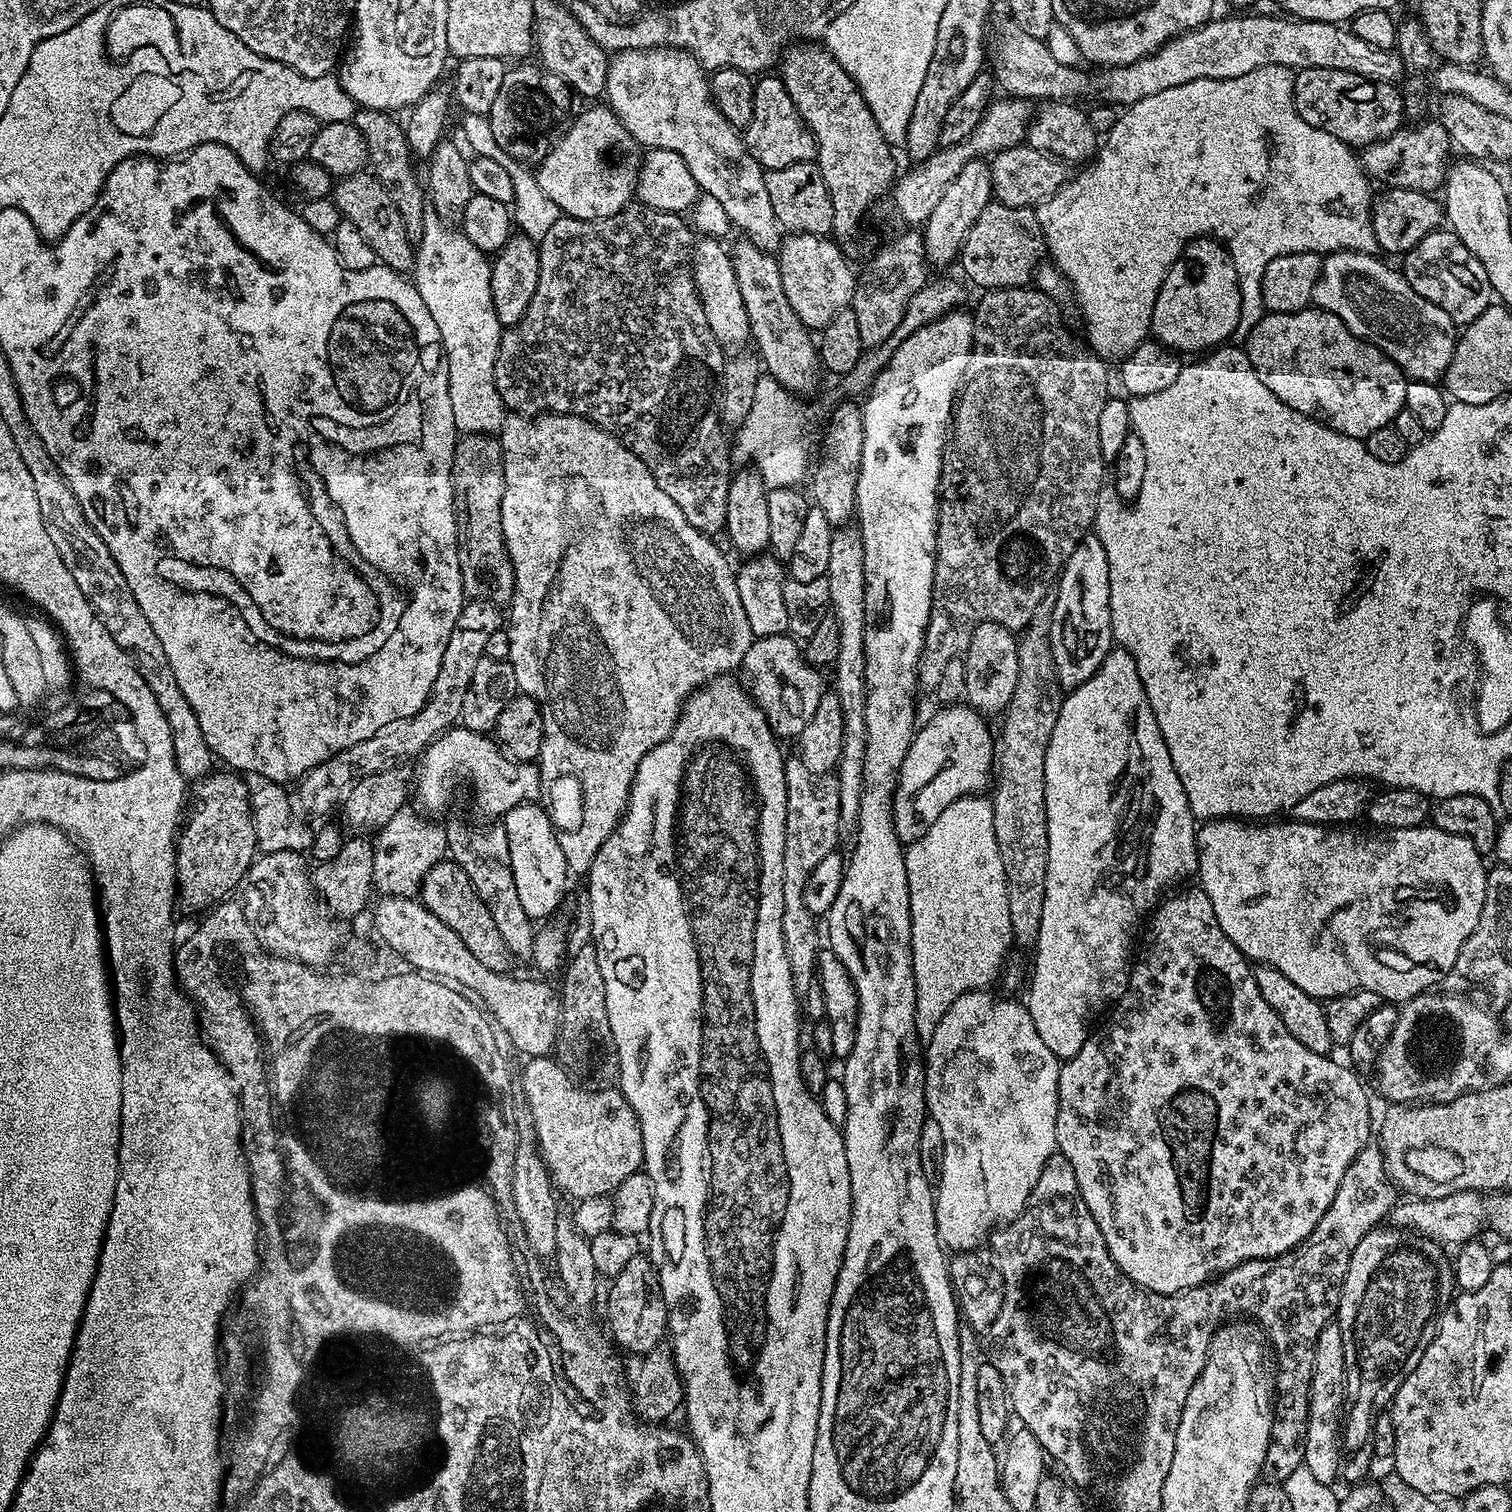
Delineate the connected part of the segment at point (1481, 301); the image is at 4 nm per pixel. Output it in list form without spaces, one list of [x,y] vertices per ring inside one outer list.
[[[1437,230],[1426,234],[1426,238],[1418,242],[1418,246],[1403,253],[1402,260],[1402,274],[1410,287],[1422,298],[1426,298],[1426,302],[1434,302],[1434,306],[1446,310],[1452,323],[1457,326],[1474,322],[1493,303],[1490,278],[1486,278],[1482,262],[1478,262],[1478,258],[1474,258],[1474,254],[1466,250],[1466,246],[1451,230]]]

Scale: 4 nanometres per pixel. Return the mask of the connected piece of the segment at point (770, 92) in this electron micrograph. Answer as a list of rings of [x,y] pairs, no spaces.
[[[764,74],[755,81],[754,114],[742,130],[748,152],[760,163],[761,168],[785,168],[795,164],[815,161],[816,139],[801,118],[796,103],[790,98],[784,81],[776,74]]]

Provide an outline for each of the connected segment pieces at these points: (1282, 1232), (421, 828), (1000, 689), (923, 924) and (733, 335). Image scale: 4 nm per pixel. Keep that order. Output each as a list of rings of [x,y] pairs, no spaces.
[[[1193,886],[1189,892],[1180,892],[1177,896],[1171,896],[1169,895],[1167,897],[1169,900],[1165,899],[1151,913],[1152,925],[1149,926],[1148,933],[1144,936],[1144,945],[1141,948],[1139,945],[1138,955],[1131,965],[1128,988],[1120,995],[1119,1000],[1115,1001],[1111,1011],[1107,1013],[1107,1016],[1109,1015],[1108,1021],[1097,1032],[1093,1031],[1089,1035],[1088,1041],[1084,1043],[1082,1050],[1078,1050],[1078,1054],[1074,1054],[1069,1060],[1061,1063],[1058,1074],[1058,1122],[1056,1123],[1058,1152],[1064,1155],[1073,1166],[1074,1176],[1077,1179],[1077,1190],[1081,1198],[1085,1200],[1093,1221],[1097,1223],[1098,1232],[1105,1238],[1106,1246],[1109,1248],[1114,1262],[1117,1263],[1122,1274],[1128,1276],[1137,1287],[1147,1288],[1149,1292],[1161,1292],[1164,1296],[1183,1294],[1189,1288],[1198,1288],[1201,1284],[1207,1284],[1220,1273],[1237,1268],[1239,1264],[1245,1264],[1248,1260],[1274,1260],[1277,1256],[1286,1254],[1299,1246],[1308,1237],[1310,1230],[1314,1230],[1314,1226],[1318,1226],[1322,1214],[1326,1214],[1326,1210],[1334,1202],[1334,1194],[1338,1194],[1342,1174],[1346,1174],[1350,1162],[1354,1162],[1354,1158],[1369,1143],[1368,1131],[1371,1128],[1373,1131],[1374,1128],[1374,1120],[1372,1124],[1372,1116],[1368,1113],[1368,1092],[1364,1089],[1363,1082],[1355,1076],[1357,1073],[1347,1063],[1344,1065],[1332,1060],[1331,1055],[1323,1056],[1322,1054],[1314,1054],[1314,1050],[1306,1050],[1306,1046],[1302,1046],[1302,1042],[1298,1042],[1298,1038],[1294,1038],[1294,1034],[1290,1034],[1290,1030],[1286,1030],[1286,1026],[1282,1026],[1282,1018],[1278,1018],[1278,1014],[1274,1014],[1274,1010],[1270,1010],[1270,1006],[1266,1006],[1266,998],[1262,998],[1262,994],[1258,991],[1256,974],[1248,957],[1240,953],[1238,946],[1234,946],[1234,942],[1230,942],[1230,938],[1226,938],[1222,926],[1218,926],[1218,914],[1214,914],[1214,906],[1203,888]]]
[[[408,806],[400,808],[398,814],[394,814],[394,818],[390,818],[390,822],[386,822],[386,826],[382,826],[375,835],[374,888],[377,893],[386,896],[415,897],[420,891],[426,874],[430,874],[432,867],[445,859],[448,851],[448,832],[446,828],[443,828],[440,824],[435,824],[432,821],[435,819],[429,818],[419,811],[416,811],[417,813],[411,812],[410,809],[411,807]]]
[[[993,620],[982,622],[974,630],[970,638],[970,646],[966,655],[963,657],[964,667],[966,668],[966,686],[964,696],[967,703],[981,714],[988,712],[1001,713],[1007,709],[1010,698],[1014,694],[1014,686],[1018,686],[1018,636],[1011,632],[1006,626],[1002,626]]]
[[[973,794],[950,802],[950,806],[938,814],[934,826],[930,826],[926,834],[907,845],[904,861],[906,882],[910,886],[910,938],[916,987],[914,1026],[916,1035],[921,1041],[927,1042],[938,1027],[938,1022],[942,1022],[942,1014],[950,1010],[954,998],[985,985],[985,981],[996,971],[999,973],[1005,967],[1004,955],[1008,947],[1011,949],[1014,944],[1008,879],[995,834],[991,799],[984,794]]]
[[[700,238],[691,245],[690,263],[692,277],[696,283],[696,293],[702,302],[706,322],[714,330],[714,338],[725,350],[740,350],[749,343],[752,331],[750,318],[746,318],[746,306],[742,302],[742,293],[738,290],[738,278],[734,275],[732,257],[723,248],[719,239]]]

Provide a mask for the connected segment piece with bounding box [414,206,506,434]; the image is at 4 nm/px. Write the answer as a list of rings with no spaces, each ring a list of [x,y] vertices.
[[[425,207],[422,238],[415,245],[414,283],[418,294],[422,294],[422,302],[426,302],[426,310],[430,310],[430,318],[434,318],[434,326],[438,326],[438,334],[444,347],[444,359],[448,361],[450,410],[454,410],[457,433],[496,434],[506,423],[506,409],[494,382],[494,362],[498,358],[502,326],[498,322],[498,314],[494,314],[492,309],[492,264],[486,253],[478,250],[478,246],[474,246],[474,242],[470,242],[470,238],[466,238],[463,231],[456,229],[455,232],[452,228],[455,227],[442,219],[433,208]]]

